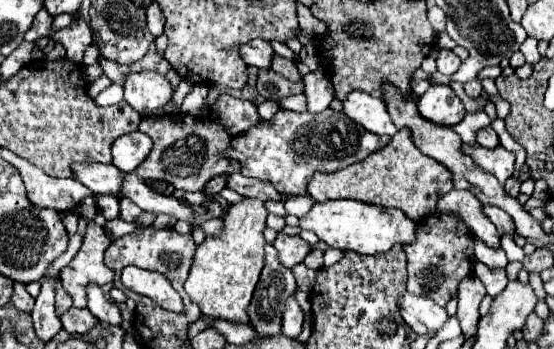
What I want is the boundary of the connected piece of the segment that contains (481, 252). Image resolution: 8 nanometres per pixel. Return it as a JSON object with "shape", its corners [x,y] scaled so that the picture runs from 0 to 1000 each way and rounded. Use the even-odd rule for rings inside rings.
{"shape":[[[857,685],[854,713],[857,713],[857,736],[861,736],[868,754],[875,754],[879,765],[886,765],[886,771],[915,765],[915,754],[919,754],[919,742],[915,742],[915,731],[912,731],[908,708],[883,713],[868,685]]]}

